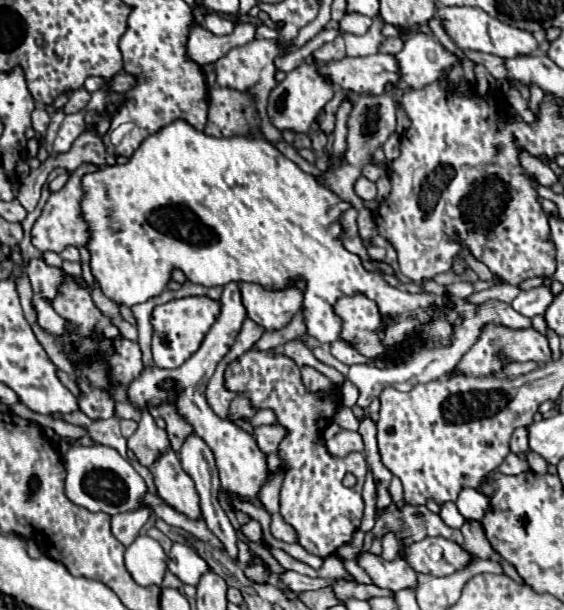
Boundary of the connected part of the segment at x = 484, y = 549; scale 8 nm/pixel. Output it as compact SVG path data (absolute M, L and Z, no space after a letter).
M467 520L463 526L461 526L461 534L465 536L465 548L469 552L473 552L477 558L489 558L489 560L495 560L503 566L503 572L509 574L515 582L523 582L521 576L517 574L517 570L513 566L509 566L509 562L505 562L489 544L489 540L485 538L485 532L483 532L483 526L481 522L477 520Z

